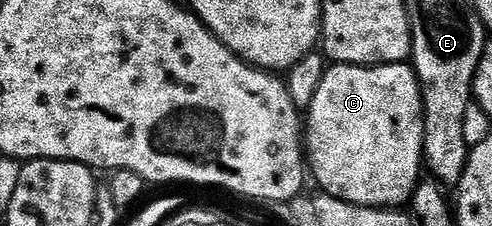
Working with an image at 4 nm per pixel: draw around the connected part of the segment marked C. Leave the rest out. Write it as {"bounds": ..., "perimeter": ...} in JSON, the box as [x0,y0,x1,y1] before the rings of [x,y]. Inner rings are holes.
{"bounds":[306,79,424,209],"perimeter":[[[416,79],[416,80],[415,80],[415,81],[414,81],[414,82],[413,82],[413,83],[321,83],[321,84],[320,84],[320,85],[318,85],[318,89],[317,89],[317,92],[316,92],[316,93],[314,93],[314,97],[313,97],[313,103],[312,103],[312,105],[311,105],[311,107],[309,107],[309,108],[308,108],[308,109],[307,109],[307,111],[306,111],[306,163],[307,163],[307,166],[308,166],[308,167],[309,167],[309,168],[310,168],[310,175],[311,175],[311,178],[312,178],[312,175],[313,175],[313,177],[314,177],[314,178],[316,178],[316,183],[317,183],[317,185],[318,185],[318,186],[320,186],[320,188],[319,188],[319,190],[320,190],[320,191],[321,191],[321,192],[323,192],[323,194],[326,194],[326,195],[332,195],[332,196],[334,196],[334,197],[335,197],[335,198],[336,198],[336,199],[341,199],[341,200],[342,200],[342,201],[346,201],[346,202],[347,202],[347,203],[353,203],[353,204],[354,204],[354,205],[358,205],[358,206],[359,206],[359,207],[386,207],[386,208],[389,208],[389,209],[400,209],[400,208],[403,208],[403,207],[404,207],[404,206],[405,206],[405,204],[407,204],[407,203],[408,203],[408,202],[409,202],[409,200],[411,200],[411,197],[412,197],[412,195],[413,195],[413,194],[414,194],[414,193],[415,193],[415,192],[416,192],[416,184],[417,184],[417,183],[419,183],[419,182],[421,182],[421,179],[422,179],[422,175],[420,175],[420,167],[421,167],[421,171],[422,171],[422,164],[423,164],[423,163],[424,163],[424,98],[423,98],[423,97],[422,97],[422,93],[421,93],[421,92],[420,92],[420,83],[419,83],[419,81],[417,81],[417,79]]]}

